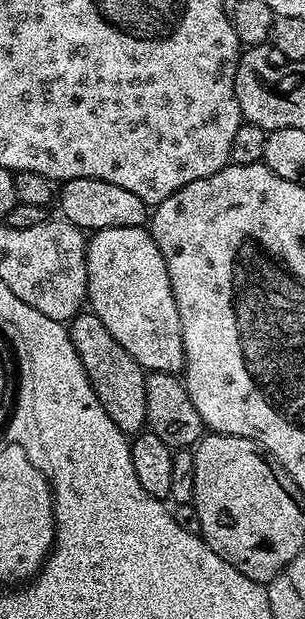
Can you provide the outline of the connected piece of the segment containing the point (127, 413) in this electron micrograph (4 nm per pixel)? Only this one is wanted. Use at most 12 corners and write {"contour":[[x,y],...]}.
{"contour":[[98,316],[68,327],[102,409],[127,435],[147,419],[147,374]]}

